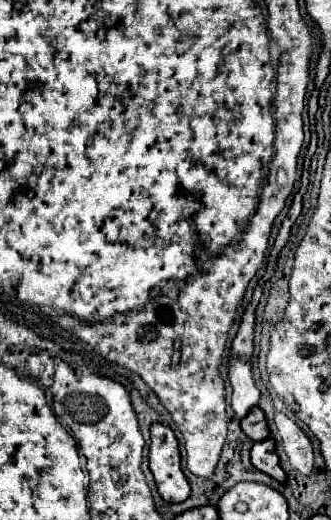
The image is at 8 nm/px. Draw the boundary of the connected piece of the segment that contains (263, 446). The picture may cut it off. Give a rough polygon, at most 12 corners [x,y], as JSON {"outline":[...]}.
{"outline":[[275,441],[253,445],[251,463],[279,483],[287,481]]}

